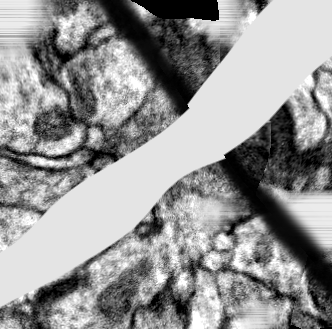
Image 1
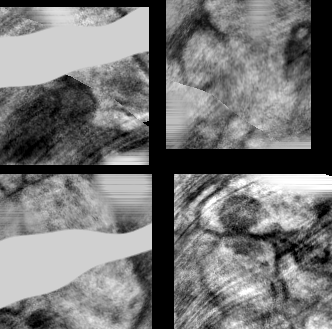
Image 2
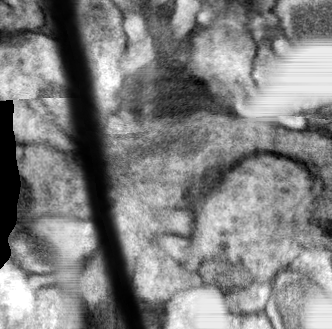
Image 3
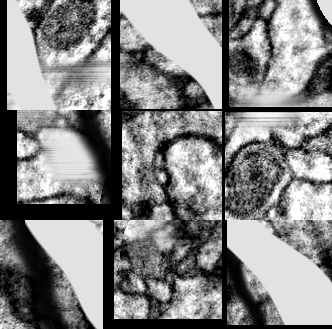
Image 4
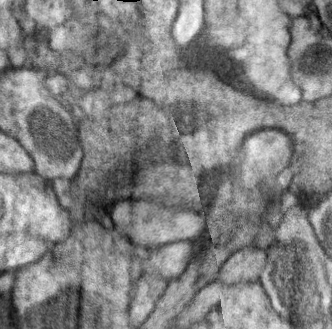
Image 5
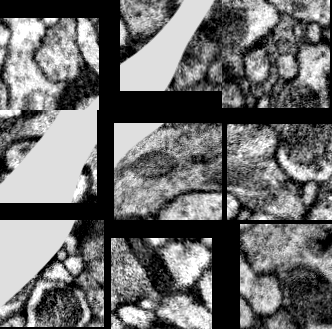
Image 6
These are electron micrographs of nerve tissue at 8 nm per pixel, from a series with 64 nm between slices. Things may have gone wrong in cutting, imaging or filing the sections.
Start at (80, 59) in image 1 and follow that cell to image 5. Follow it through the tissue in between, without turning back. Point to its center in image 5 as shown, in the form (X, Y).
(94, 105)

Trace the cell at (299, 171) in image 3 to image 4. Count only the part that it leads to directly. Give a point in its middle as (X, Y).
(210, 202)

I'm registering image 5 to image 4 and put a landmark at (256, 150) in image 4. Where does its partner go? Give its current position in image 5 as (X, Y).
(292, 254)

